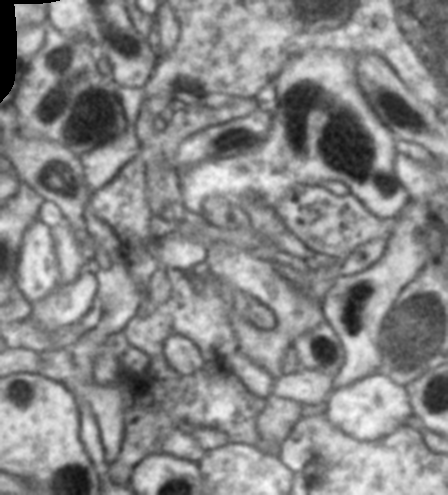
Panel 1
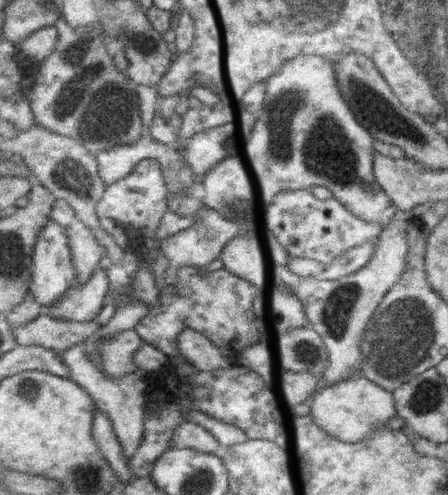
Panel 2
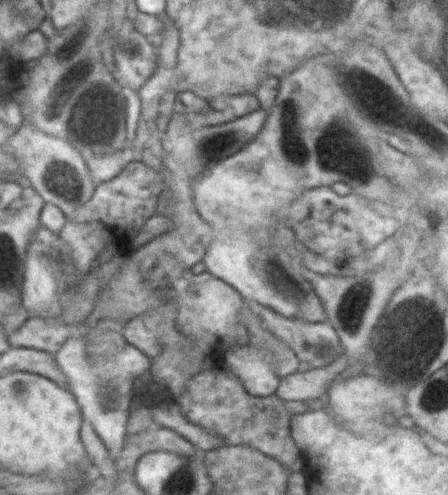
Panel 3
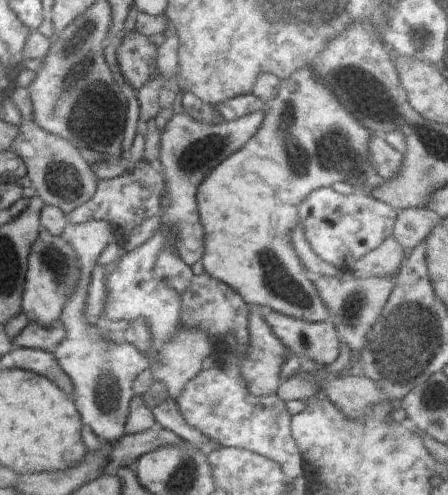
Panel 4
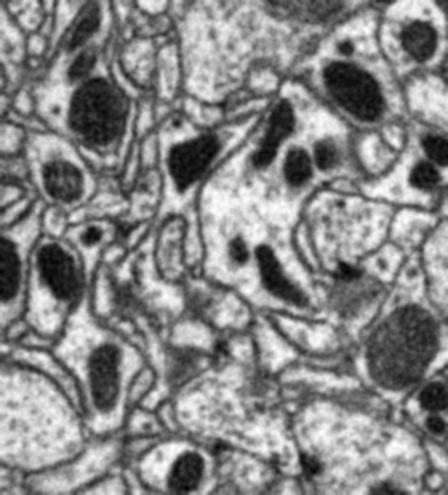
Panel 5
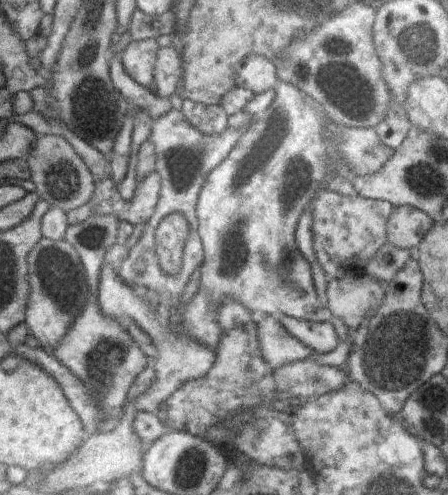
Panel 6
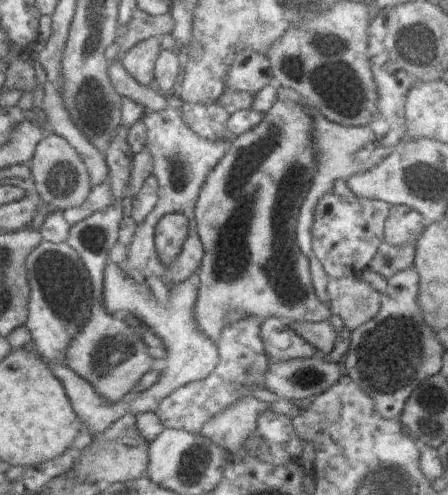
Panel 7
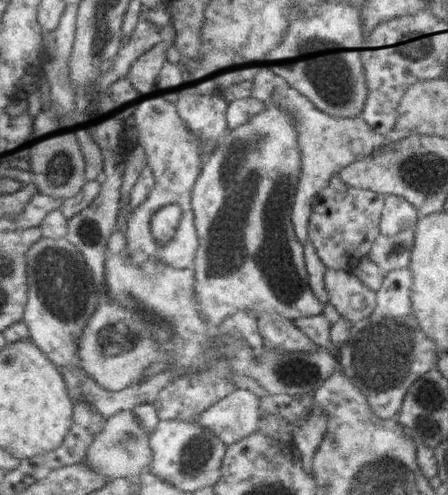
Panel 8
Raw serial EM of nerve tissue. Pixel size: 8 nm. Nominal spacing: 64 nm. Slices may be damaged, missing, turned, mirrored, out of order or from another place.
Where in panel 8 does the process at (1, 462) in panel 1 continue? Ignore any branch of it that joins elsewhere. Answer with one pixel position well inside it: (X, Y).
(21, 396)

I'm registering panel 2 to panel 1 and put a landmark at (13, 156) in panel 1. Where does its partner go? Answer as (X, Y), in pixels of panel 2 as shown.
(23, 154)

